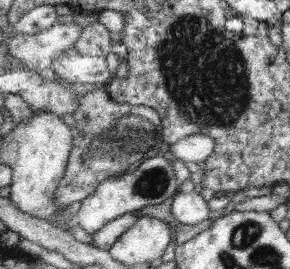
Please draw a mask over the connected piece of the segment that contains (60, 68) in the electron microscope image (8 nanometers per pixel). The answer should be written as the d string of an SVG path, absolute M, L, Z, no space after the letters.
M75 48L60 53L60 56L51 63L50 68L63 81L89 83L92 87L104 86L115 78L115 74L107 67L106 57L83 56Z

